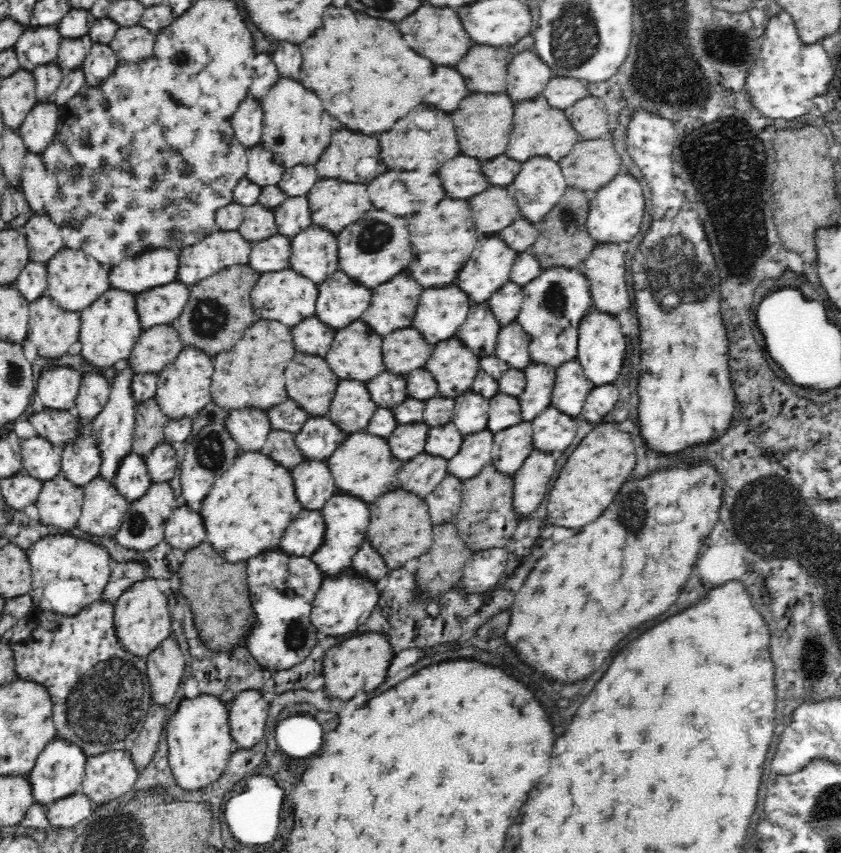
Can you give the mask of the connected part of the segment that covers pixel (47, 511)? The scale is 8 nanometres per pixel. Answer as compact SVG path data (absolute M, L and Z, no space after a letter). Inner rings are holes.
M58 475L43 484L35 505L39 523L70 532L77 527L84 502L85 490Z

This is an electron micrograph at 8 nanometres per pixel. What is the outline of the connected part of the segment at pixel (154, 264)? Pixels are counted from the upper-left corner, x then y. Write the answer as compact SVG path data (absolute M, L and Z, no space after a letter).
M168 249L156 250L146 256L143 254L142 258L130 257L122 260L118 266L111 266L111 288L130 294L140 294L150 288L164 286L174 280L176 266L176 254L168 252Z

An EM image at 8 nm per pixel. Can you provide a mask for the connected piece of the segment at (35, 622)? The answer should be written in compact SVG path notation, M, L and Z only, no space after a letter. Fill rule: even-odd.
M102 600L89 604L77 616L66 617L32 608L7 635L17 678L42 684L52 696L56 738L80 747L87 757L108 751L128 751L153 705L146 678L146 663L119 646L114 632L113 613L114 604Z

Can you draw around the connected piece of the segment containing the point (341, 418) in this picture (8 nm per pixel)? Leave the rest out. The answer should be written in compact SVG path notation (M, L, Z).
M342 380L330 404L330 418L344 434L354 434L368 426L374 410L376 404L370 400L370 394L362 382Z

